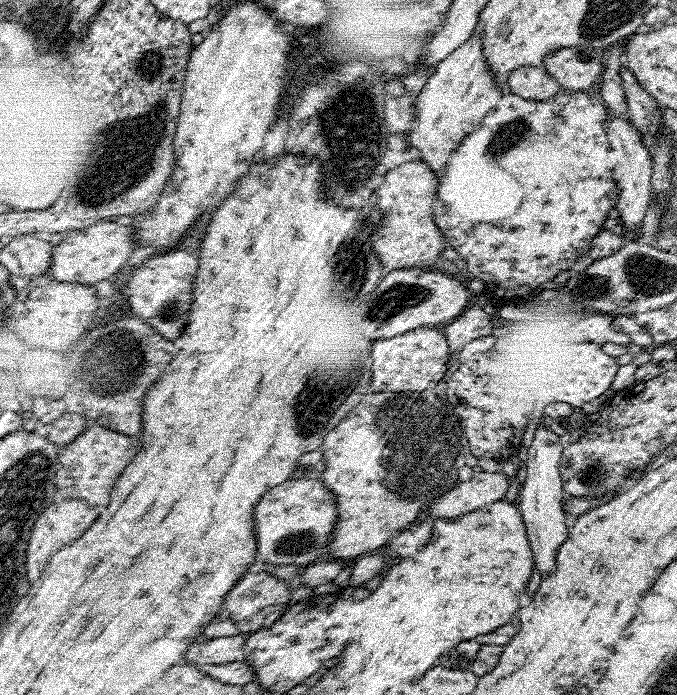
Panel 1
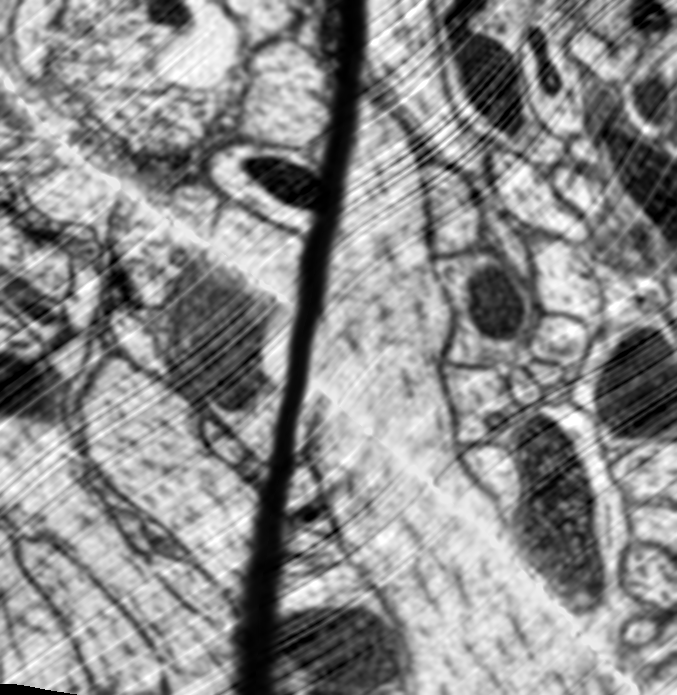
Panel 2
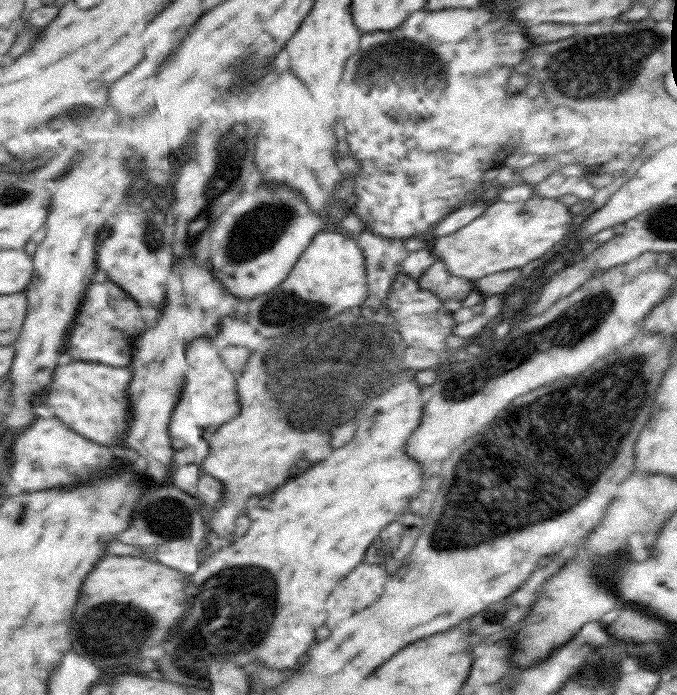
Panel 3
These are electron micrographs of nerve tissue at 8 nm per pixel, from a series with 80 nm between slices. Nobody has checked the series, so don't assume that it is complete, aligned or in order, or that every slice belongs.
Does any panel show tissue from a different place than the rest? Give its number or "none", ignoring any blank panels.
none

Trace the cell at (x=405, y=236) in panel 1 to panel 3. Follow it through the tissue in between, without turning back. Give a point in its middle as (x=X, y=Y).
(x=300, y=141)

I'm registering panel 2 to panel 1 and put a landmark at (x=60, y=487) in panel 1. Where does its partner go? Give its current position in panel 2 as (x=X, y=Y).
(x=506, y=435)

